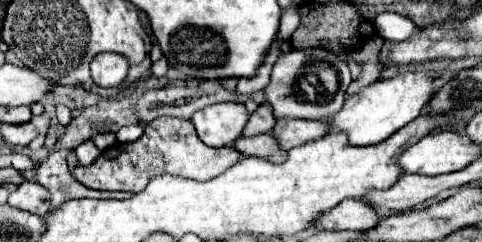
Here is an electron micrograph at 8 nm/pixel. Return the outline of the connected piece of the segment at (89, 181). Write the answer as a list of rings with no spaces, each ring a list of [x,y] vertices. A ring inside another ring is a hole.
[[[159,117],[147,125],[141,139],[133,143],[117,143],[113,149],[97,157],[97,161],[93,161],[91,165],[87,167],[79,165],[71,173],[85,187],[103,189],[103,191],[137,193],[137,191],[143,191],[155,175],[169,173],[177,177],[189,177],[195,181],[205,181],[221,175],[225,169],[233,167],[241,159],[243,155],[233,147],[221,147],[221,149],[207,147],[197,137],[197,131],[191,121],[175,119],[175,117]],[[193,159],[195,159],[195,167],[193,167]]]

